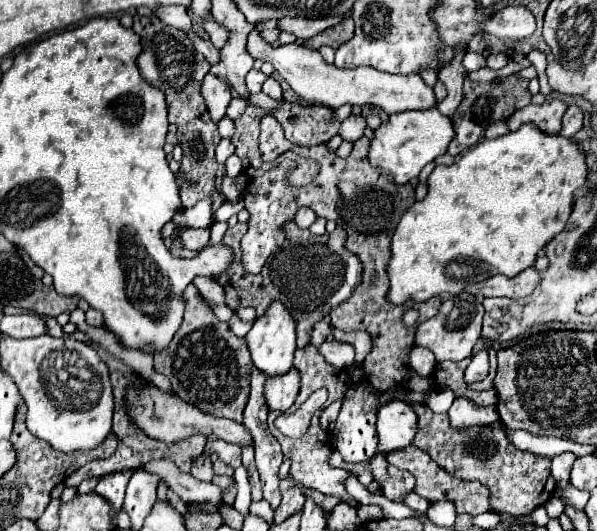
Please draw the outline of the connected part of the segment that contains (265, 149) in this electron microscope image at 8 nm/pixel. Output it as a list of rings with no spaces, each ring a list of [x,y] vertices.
[[[267,114],[265,118],[261,118],[261,136],[259,136],[261,144],[261,156],[267,162],[273,162],[281,152],[287,150],[295,150],[295,144],[291,144],[281,130],[281,124],[277,122],[277,118],[273,118],[273,114]]]

